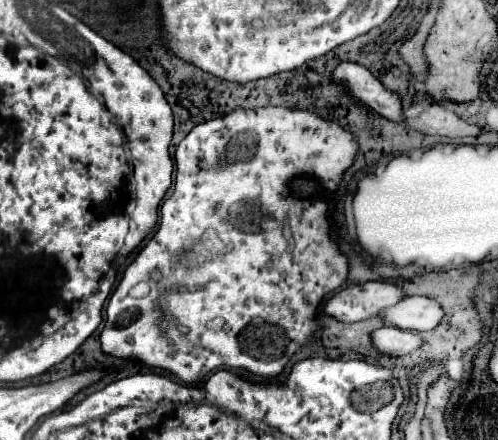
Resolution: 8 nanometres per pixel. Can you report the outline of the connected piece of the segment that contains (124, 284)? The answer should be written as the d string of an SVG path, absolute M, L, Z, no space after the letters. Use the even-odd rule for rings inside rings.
M291 108L235 110L235 112L227 114L227 116L213 118L209 122L203 122L203 124L195 126L181 140L181 144L175 150L175 164L177 164L175 188L161 202L159 228L157 228L157 232L155 232L147 245L137 254L137 258L127 266L127 270L123 274L123 280L119 282L115 294L109 300L107 322L105 322L105 328L101 332L101 348L103 348L103 352L111 354L111 356L117 356L117 358L133 358L133 360L139 360L139 362L143 362L147 366L165 368L169 372L179 374L183 378L183 382L197 382L201 376L205 376L207 372L211 372L215 368L245 368L245 370L249 370L249 372L253 372L257 376L277 376L285 368L285 364L289 362L293 352L303 342L311 340L311 334L317 330L315 316L317 316L317 308L319 308L323 296L327 296L329 292L335 292L347 280L347 258L339 252L337 244L329 236L327 202L323 200L323 196L327 192L331 192L331 190L337 190L341 174L343 174L345 168L349 168L353 164L355 154L357 154L357 142L349 132L345 132L337 124L325 122L325 120L317 118L315 114L303 112L303 110L291 110ZM189 214L197 214L197 216L191 220ZM149 274L152 275L152 279L156 284L151 280ZM199 288L203 288L207 296L205 296L205 302L203 302L203 312L197 312L197 348L187 348L187 344L175 346L175 344L171 344L171 340L167 340L167 336L163 336L163 332L159 332L159 301L168 299L169 310L169 308L173 308L171 302L175 302L175 298L171 298L171 292L173 292L171 289L175 289L175 292L177 292L177 290L199 290Z

